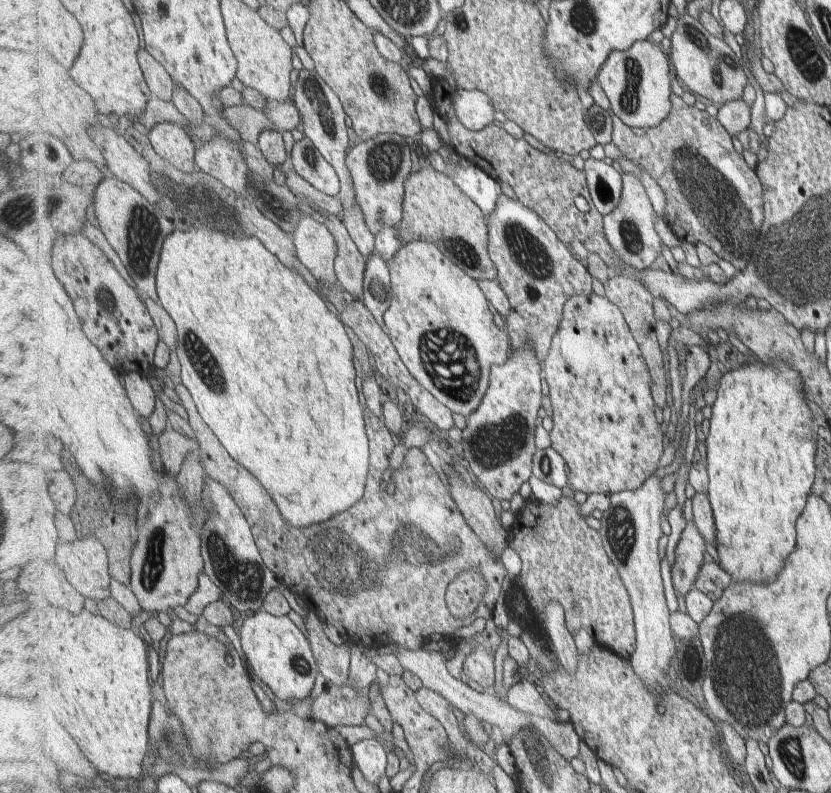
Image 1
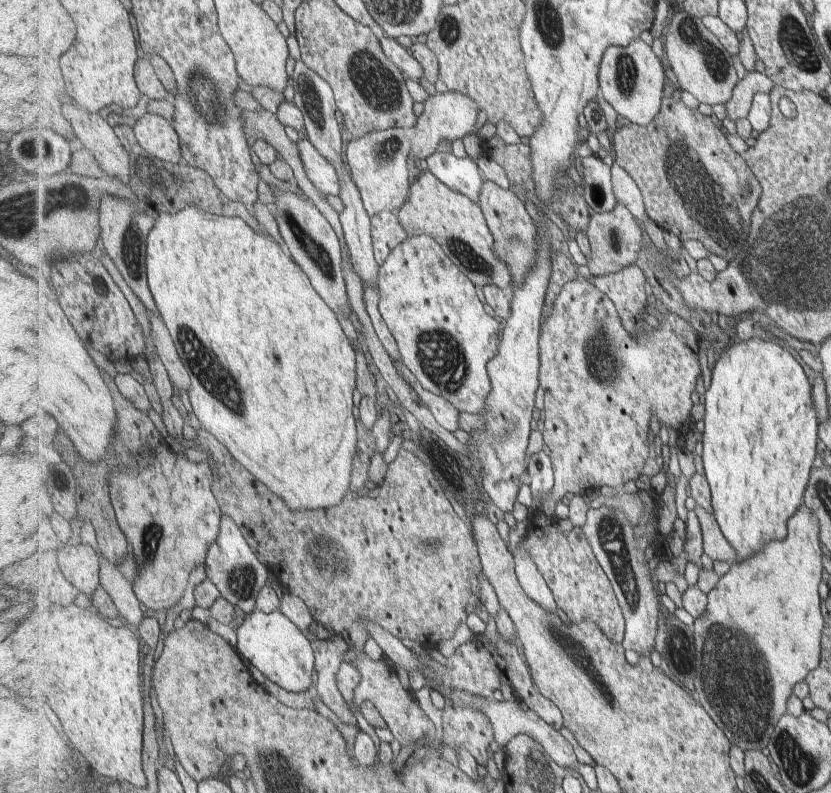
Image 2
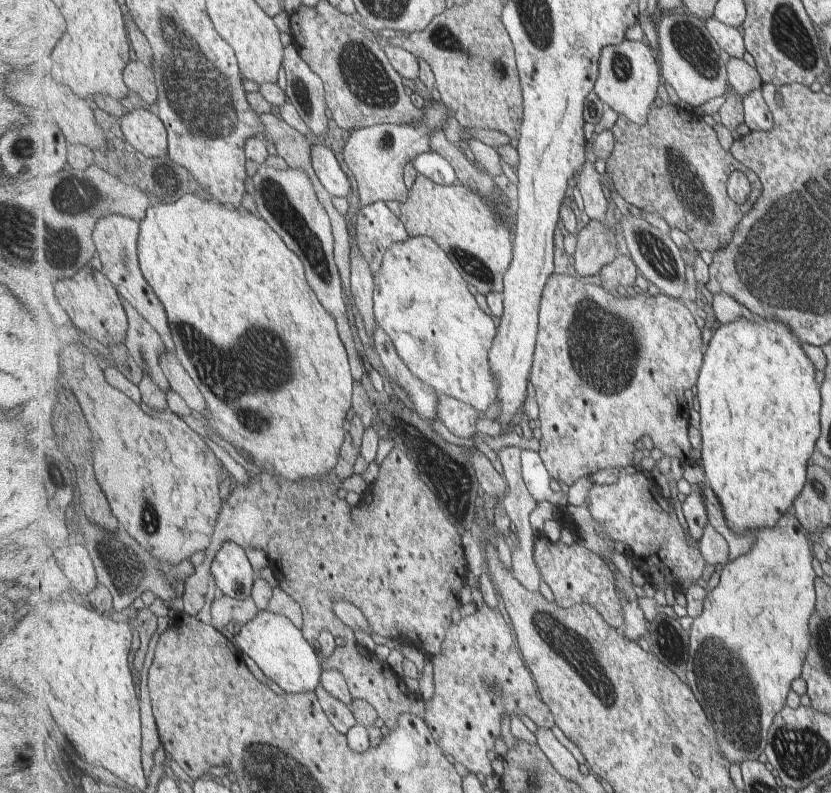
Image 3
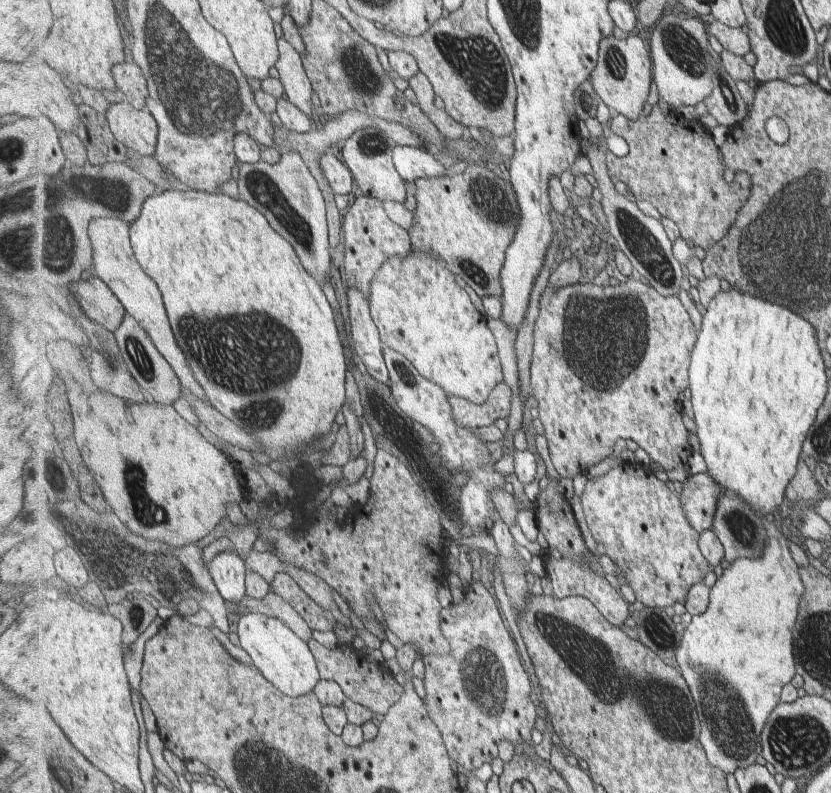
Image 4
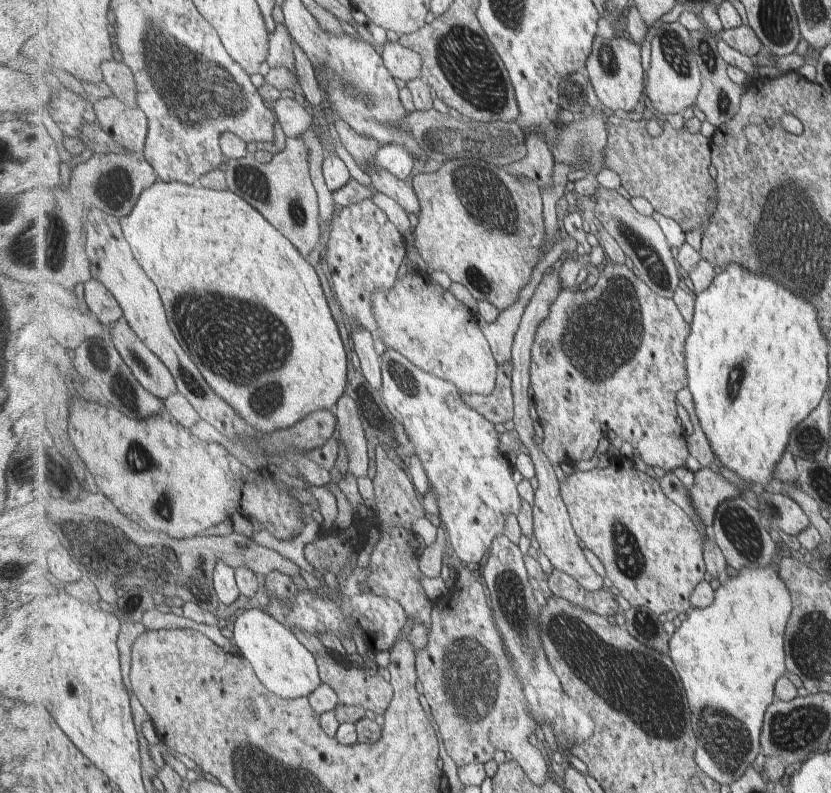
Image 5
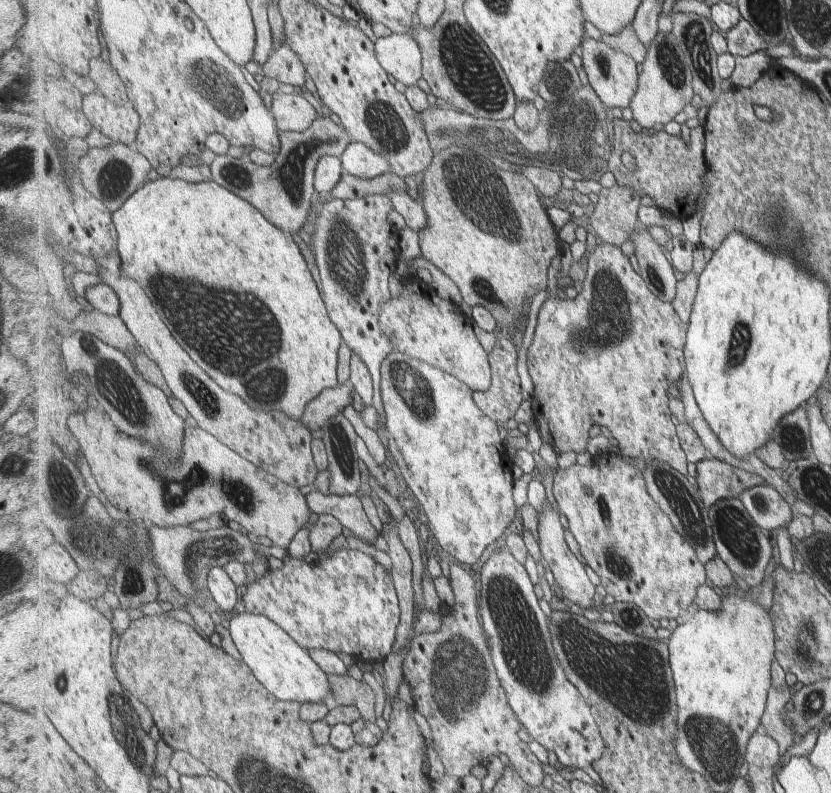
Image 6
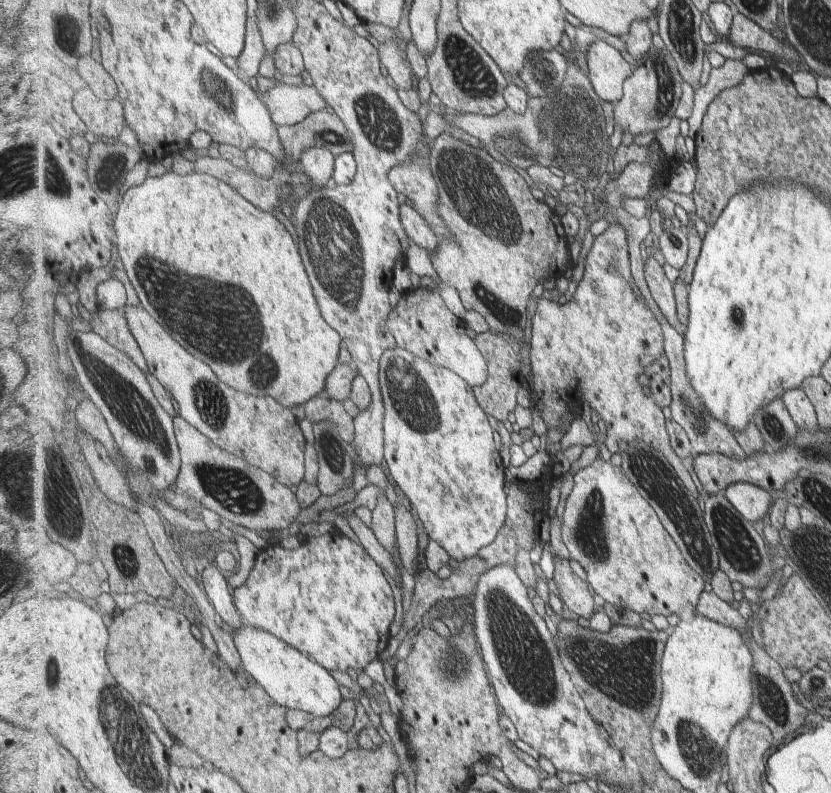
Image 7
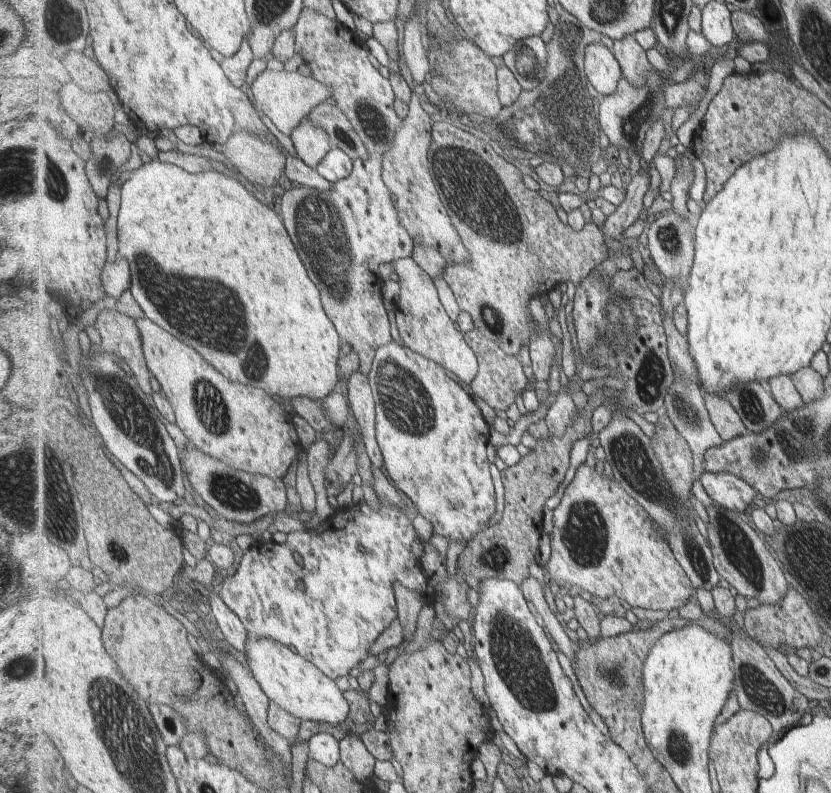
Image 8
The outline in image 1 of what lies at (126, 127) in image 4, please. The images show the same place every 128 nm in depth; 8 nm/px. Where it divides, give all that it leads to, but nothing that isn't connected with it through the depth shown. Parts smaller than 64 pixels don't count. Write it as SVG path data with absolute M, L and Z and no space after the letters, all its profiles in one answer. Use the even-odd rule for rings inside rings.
M163 122L150 130L149 140L157 154L179 170L191 173L198 170L195 162L196 139L185 134L182 126Z

